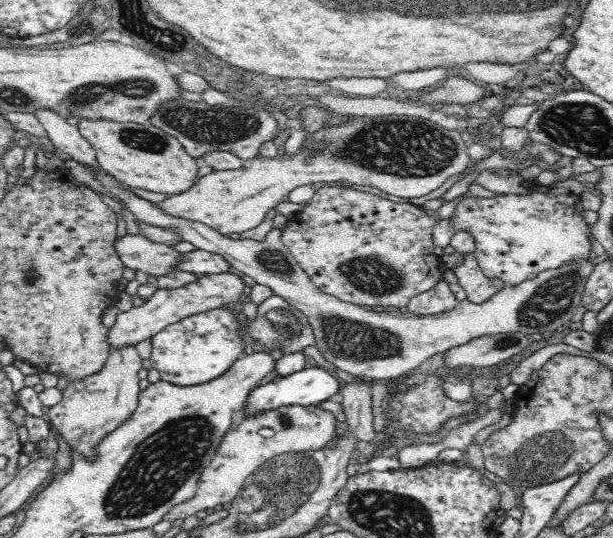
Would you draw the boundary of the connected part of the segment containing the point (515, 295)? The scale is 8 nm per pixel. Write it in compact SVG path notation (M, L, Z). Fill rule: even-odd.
M47 108L35 110L35 116L45 127L46 135L54 144L54 148L63 150L65 154L71 156L71 160L81 164L87 172L92 172L105 190L109 190L115 198L123 201L137 222L167 228L167 231L179 235L181 241L193 244L196 249L225 257L235 270L253 278L256 283L269 287L273 295L281 296L289 305L293 305L293 308L304 312L315 337L314 346L321 352L321 356L335 368L354 377L375 381L398 380L402 375L410 374L417 369L434 354L444 353L451 347L467 344L470 340L483 335L513 332L523 334L539 332L549 335L557 332L570 323L571 317L582 305L585 284L594 272L595 265L592 264L592 260L595 256L591 255L583 261L580 259L554 270L545 270L522 284L504 287L486 302L473 303L468 299L461 300L456 308L445 313L416 315L408 310L391 312L363 310L357 304L344 302L320 291L286 249L283 243L283 231L271 230L263 242L233 240L201 222L171 216L161 210L159 205L127 190L126 185L103 170L97 162L95 149L91 147L91 143L77 127L68 124L66 119L54 110Z

